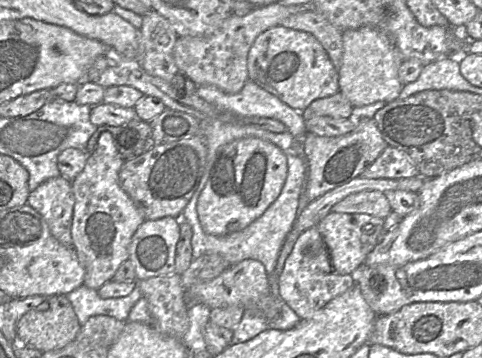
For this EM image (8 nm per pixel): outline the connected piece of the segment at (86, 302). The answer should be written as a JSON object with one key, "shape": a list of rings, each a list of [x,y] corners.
{"shape":[[[84,283],[66,294],[81,325],[94,315],[107,315],[121,321],[129,321],[130,310],[141,296],[142,293],[136,285],[127,296],[101,298],[97,290],[87,287]]]}

